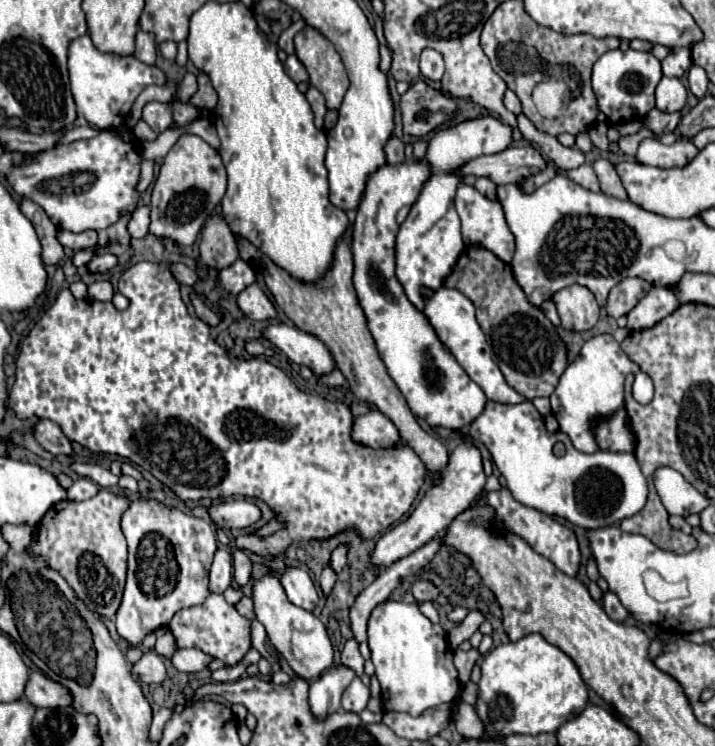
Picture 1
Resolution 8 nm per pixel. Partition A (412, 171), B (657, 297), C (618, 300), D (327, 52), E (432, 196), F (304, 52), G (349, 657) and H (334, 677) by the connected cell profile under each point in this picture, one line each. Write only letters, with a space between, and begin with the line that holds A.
A
B
C
D F
E
G
H

